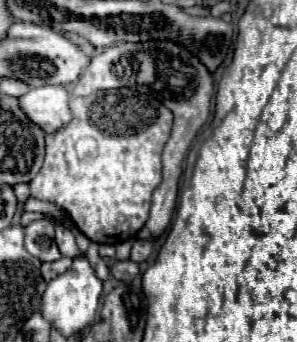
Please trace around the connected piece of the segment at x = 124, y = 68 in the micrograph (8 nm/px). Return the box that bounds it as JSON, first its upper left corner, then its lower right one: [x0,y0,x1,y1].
[72,41,214,241]

